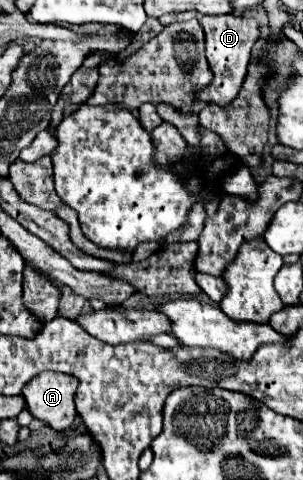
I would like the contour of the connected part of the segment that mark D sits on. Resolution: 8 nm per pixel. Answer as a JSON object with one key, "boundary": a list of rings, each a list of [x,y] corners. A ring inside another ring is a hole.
{"boundary":[[[199,16],[197,18],[203,32],[205,32],[205,46],[207,46],[207,60],[209,66],[215,74],[213,82],[197,94],[197,100],[203,104],[217,104],[217,106],[229,106],[233,98],[239,94],[241,84],[247,74],[247,64],[249,64],[249,54],[253,44],[259,40],[259,24],[255,18],[243,18],[243,16]]]}

